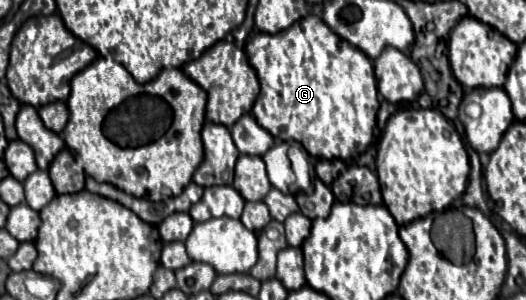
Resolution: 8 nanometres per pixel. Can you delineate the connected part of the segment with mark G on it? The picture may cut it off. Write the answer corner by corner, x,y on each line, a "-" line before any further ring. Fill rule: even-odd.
306,16
284,32
252,36
246,56
262,86
254,118
274,138
296,140
310,156
324,160
352,160
366,152
378,112
374,66
366,54
336,36
318,16

